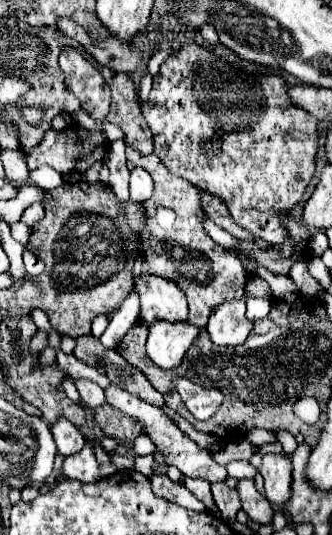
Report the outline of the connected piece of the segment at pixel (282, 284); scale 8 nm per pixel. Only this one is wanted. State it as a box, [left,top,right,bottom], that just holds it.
[254,265,298,301]

